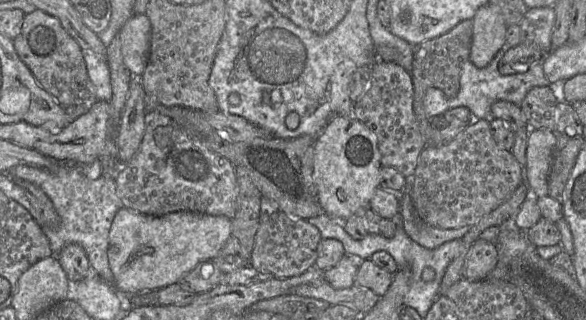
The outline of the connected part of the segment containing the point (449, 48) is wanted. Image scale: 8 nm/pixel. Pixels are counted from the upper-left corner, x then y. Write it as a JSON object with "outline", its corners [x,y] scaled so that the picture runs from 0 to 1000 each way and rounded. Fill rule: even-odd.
{"outline":[[[790,63],[766,100],[705,144],[705,200],[701,241],[706,266],[705,347],[713,378],[718,419],[729,456],[749,459],[771,441],[794,406],[799,381],[773,375],[759,400],[747,406],[727,366],[722,313],[732,275],[747,275],[766,306],[776,303],[785,275],[785,234],[794,191],[800,188],[807,109],[807,66]]]}

